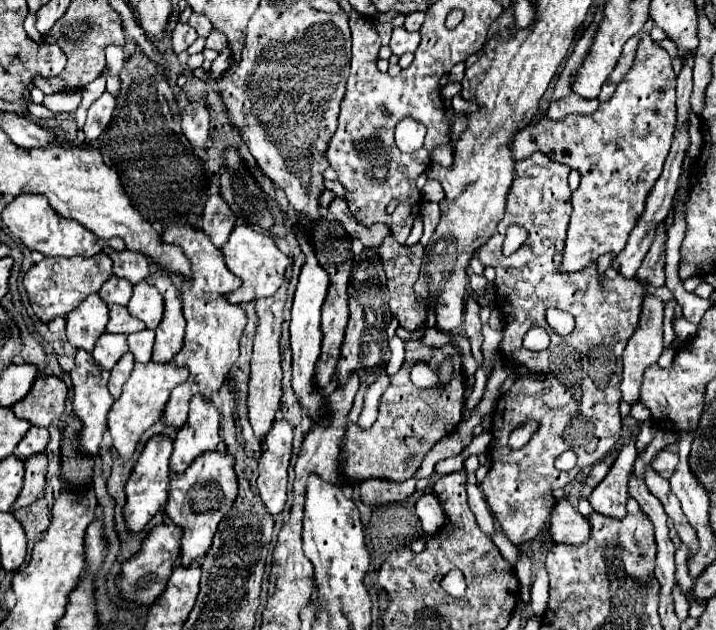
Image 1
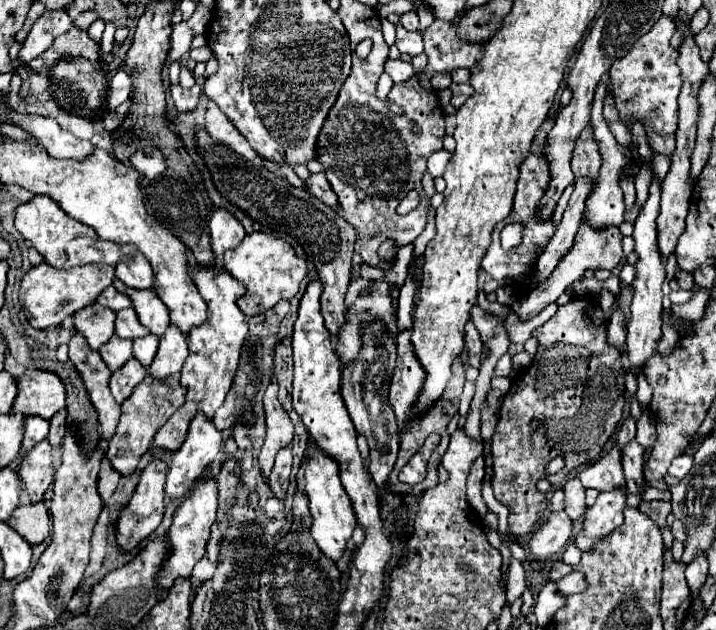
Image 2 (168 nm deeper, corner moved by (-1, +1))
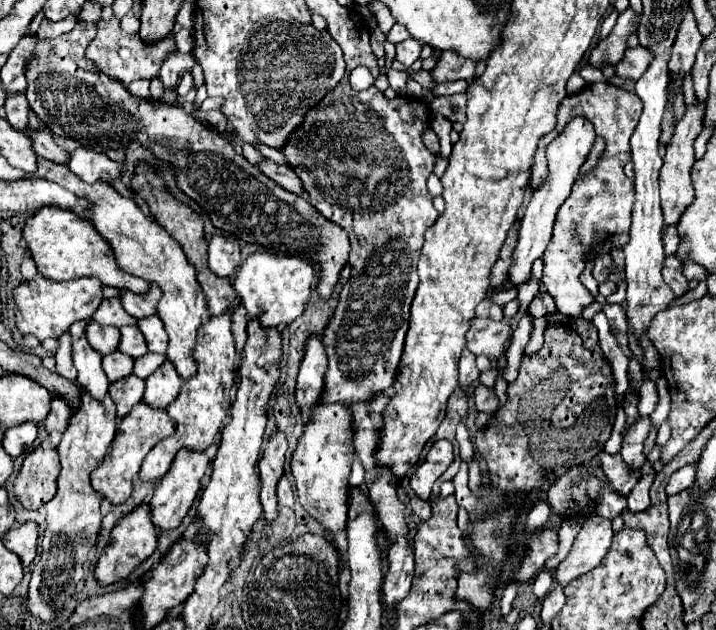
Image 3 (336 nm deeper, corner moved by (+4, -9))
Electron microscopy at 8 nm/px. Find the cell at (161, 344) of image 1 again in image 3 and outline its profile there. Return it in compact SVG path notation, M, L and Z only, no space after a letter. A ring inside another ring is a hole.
M165 360L165 364L151 374L151 378L145 380L147 388L145 388L145 404L165 410L177 396L179 396L179 388L181 388L181 378L177 376L173 364L169 360Z

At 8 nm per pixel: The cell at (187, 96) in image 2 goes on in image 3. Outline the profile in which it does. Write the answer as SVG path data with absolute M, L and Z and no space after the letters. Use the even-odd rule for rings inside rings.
M179 50L171 52L165 58L165 62L161 66L161 72L159 72L165 88L171 88L173 90L177 86L177 82L179 82L179 76L183 72L189 72L193 68L193 64L195 64L195 58L191 54L181 54Z

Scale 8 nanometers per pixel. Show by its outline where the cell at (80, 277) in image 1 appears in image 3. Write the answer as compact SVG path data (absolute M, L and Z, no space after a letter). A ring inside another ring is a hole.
M37 274L31 282L19 284L13 290L13 298L19 310L15 314L15 326L19 328L19 332L33 334L37 340L45 340L45 338L59 338L69 330L73 322L91 318L91 314L99 308L103 294L101 294L101 282L97 278L55 282Z

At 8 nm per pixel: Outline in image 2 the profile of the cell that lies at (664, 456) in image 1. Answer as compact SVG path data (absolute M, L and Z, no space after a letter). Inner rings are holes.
M680 454L672 460L672 466L670 466L668 474L682 480L682 476L686 476L690 472L690 468L692 468L692 454Z

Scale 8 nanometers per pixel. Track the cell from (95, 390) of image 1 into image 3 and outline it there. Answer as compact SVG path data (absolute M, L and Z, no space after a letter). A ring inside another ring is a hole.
M89 320L75 322L69 330L69 334L73 336L73 362L75 362L75 368L79 372L79 376L77 376L79 384L83 388L87 388L93 398L103 400L107 394L109 382L107 382L107 376L101 368L101 354L95 352L91 348L91 344L87 342L87 336L85 336L87 324L89 324Z

